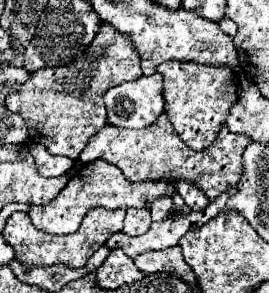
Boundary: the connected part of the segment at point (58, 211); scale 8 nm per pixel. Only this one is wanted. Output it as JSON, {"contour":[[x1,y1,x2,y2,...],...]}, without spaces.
{"contour":[[98,159,94,163,80,167,58,194,56,201,52,201,52,205,46,205,46,207,32,205,28,215,30,215,32,223,46,233,74,233,80,227,84,215,92,207,104,207,104,209,148,207,148,201,156,199,160,195,172,195,172,193,174,193,174,185,168,183,168,181,130,183,116,165]]}

